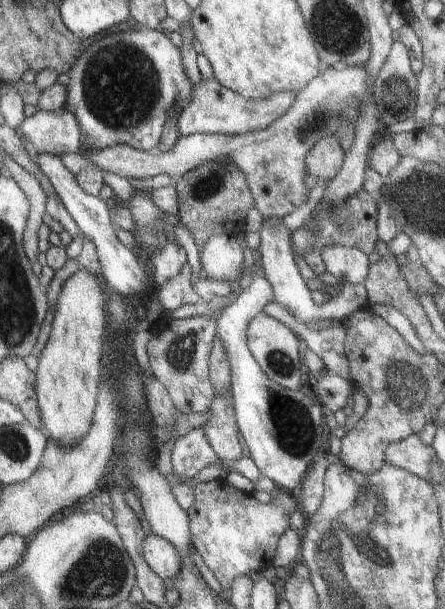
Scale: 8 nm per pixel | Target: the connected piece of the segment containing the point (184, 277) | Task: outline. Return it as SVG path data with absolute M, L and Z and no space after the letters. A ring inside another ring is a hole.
M189 263L183 264L179 272L160 285L157 300L162 309L175 310L179 306L199 300L199 294L193 290L193 272Z

